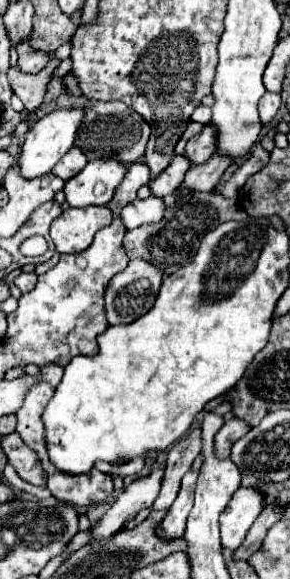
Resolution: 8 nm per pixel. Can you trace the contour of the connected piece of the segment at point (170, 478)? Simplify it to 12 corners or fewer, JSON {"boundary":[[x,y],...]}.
{"boundary":[[201,429],[177,441],[153,509],[169,509],[201,451]]}

